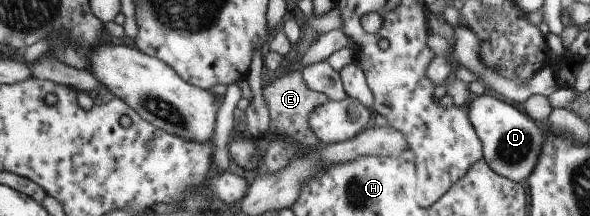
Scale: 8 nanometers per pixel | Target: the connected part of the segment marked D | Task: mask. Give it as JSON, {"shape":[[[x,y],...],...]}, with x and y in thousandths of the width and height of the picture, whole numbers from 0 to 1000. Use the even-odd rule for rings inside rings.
{"shape":[[[803,440],[793,477],[793,551],[817,662],[817,736],[827,773],[844,801],[878,847],[898,819],[905,792],[912,727],[919,708],[922,671],[922,602],[917,574],[905,560],[898,537],[864,477],[854,477],[834,440]]]}

